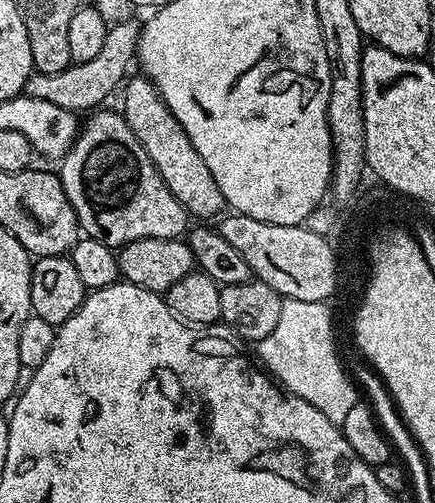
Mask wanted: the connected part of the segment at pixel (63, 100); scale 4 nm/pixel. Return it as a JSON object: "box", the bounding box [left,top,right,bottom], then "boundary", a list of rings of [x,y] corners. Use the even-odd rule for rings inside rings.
{"box":[25,18,142,112],"boundary":[[[130,18],[116,23],[115,26],[113,23],[106,31],[104,48],[100,48],[100,56],[92,56],[92,60],[73,63],[68,68],[64,68],[64,72],[52,72],[51,74],[35,72],[26,81],[25,93],[75,112],[83,112],[82,110],[93,112],[99,109],[105,103],[102,101],[114,89],[117,91],[123,85],[127,75],[131,73],[131,71],[129,72],[130,65],[132,67],[135,65],[138,53],[138,37],[141,34],[142,26],[139,23],[134,23]]]}

